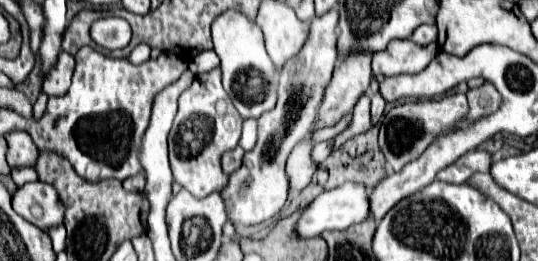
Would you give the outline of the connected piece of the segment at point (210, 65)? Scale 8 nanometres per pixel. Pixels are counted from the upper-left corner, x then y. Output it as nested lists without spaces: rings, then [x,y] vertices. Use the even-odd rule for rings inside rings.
[[[213,49],[208,52],[200,52],[198,56],[194,56],[190,62],[188,62],[188,68],[194,72],[194,74],[204,74],[204,72],[210,72],[214,68],[220,66],[220,60],[216,56],[216,52]]]

